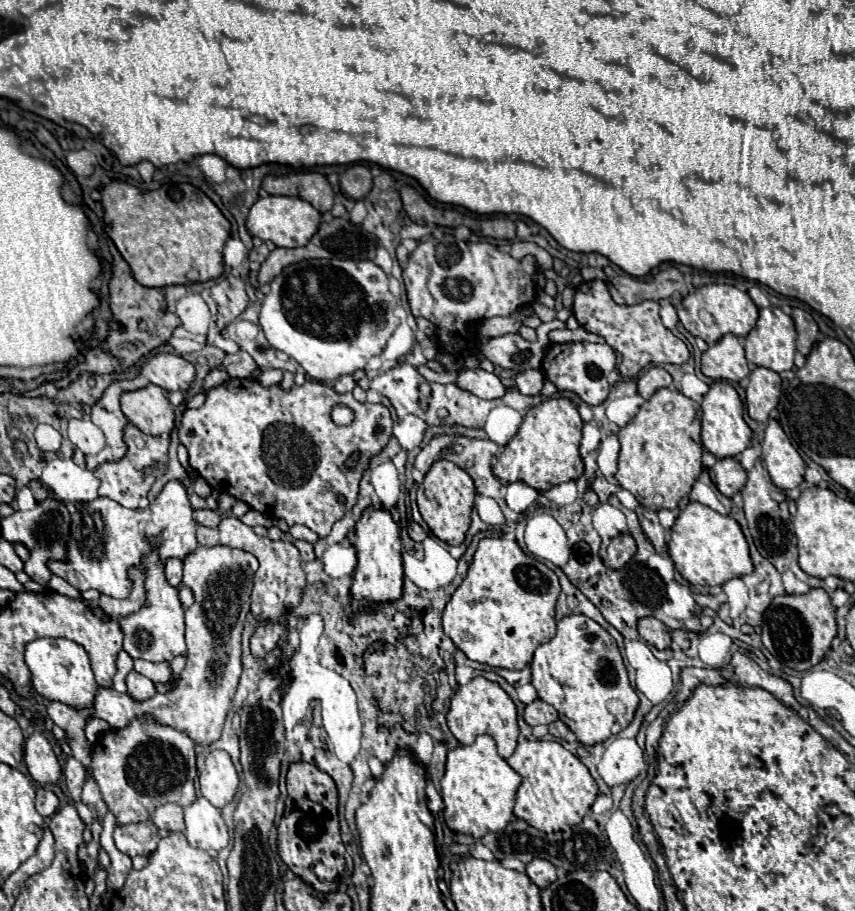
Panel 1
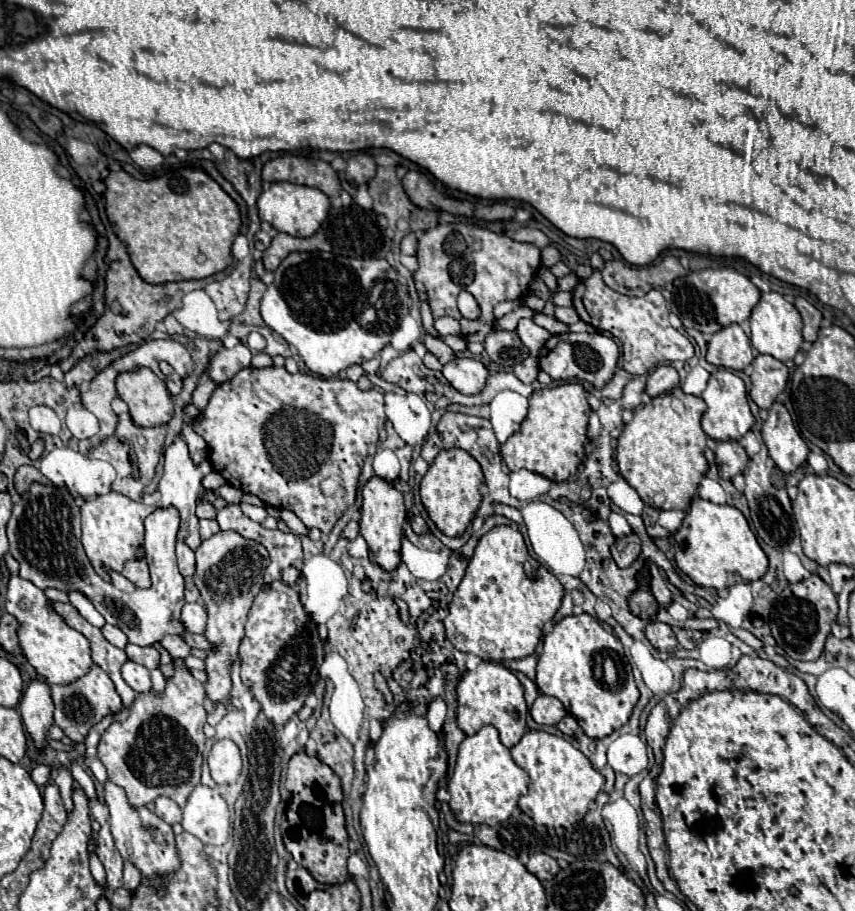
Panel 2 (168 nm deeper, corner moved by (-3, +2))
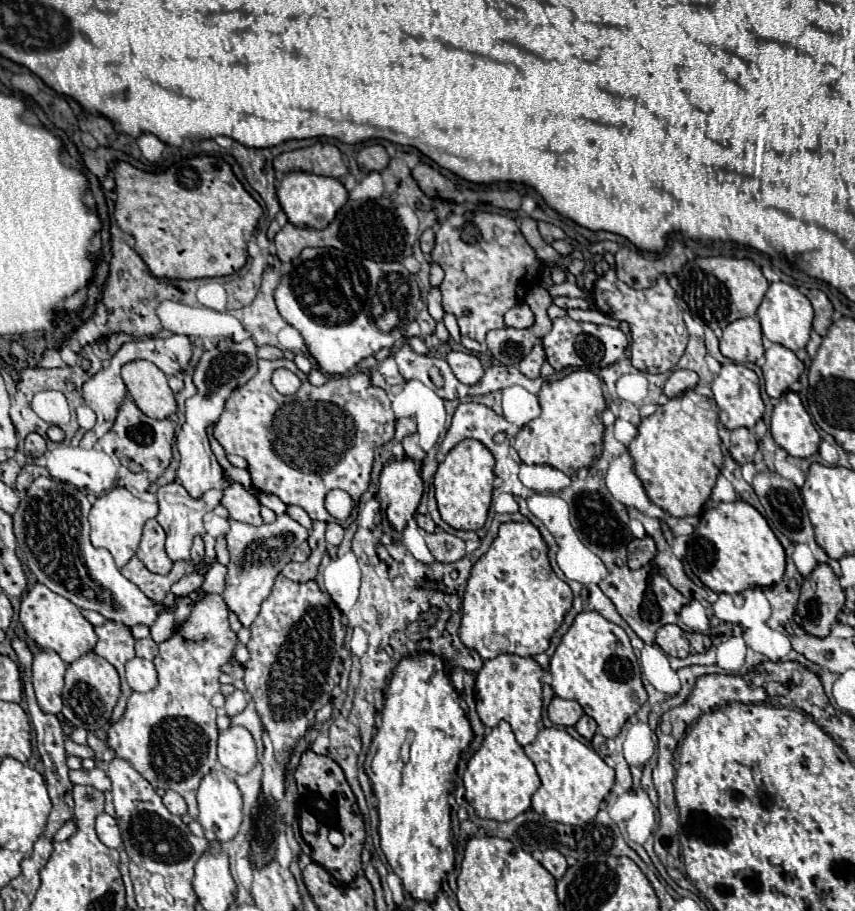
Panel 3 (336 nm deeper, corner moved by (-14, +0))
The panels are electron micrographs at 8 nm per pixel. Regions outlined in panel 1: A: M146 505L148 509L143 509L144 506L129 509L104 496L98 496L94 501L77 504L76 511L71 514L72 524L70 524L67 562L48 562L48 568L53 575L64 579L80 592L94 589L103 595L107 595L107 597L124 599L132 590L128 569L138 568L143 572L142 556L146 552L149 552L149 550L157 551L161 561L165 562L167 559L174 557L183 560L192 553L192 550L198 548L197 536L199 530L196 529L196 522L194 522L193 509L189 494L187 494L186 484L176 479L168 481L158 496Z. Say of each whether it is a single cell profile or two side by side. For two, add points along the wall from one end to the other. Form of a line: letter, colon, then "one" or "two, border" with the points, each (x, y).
A: one

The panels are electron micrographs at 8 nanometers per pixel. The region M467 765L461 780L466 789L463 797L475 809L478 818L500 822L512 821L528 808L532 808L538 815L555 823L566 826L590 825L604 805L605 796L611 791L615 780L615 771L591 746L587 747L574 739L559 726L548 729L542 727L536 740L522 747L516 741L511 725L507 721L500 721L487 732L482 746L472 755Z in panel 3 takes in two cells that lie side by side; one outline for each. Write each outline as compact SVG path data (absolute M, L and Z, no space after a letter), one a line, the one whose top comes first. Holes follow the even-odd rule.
M500 721L487 732L482 746L472 755L467 765L461 780L466 789L463 797L475 809L478 818L512 821L531 808L532 795L538 790L541 779L534 763L528 759L523 747L516 741L507 721Z
M542 727L536 740L523 747L536 767L541 784L532 795L531 808L545 819L566 826L590 825L614 785L615 771L591 746L574 739L564 728Z

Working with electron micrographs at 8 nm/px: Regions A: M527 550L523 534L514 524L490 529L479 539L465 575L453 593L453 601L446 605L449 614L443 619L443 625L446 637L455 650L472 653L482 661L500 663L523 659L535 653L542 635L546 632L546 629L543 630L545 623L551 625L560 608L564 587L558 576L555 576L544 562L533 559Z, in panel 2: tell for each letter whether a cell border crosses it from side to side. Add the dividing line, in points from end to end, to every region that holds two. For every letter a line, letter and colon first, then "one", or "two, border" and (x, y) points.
A: one

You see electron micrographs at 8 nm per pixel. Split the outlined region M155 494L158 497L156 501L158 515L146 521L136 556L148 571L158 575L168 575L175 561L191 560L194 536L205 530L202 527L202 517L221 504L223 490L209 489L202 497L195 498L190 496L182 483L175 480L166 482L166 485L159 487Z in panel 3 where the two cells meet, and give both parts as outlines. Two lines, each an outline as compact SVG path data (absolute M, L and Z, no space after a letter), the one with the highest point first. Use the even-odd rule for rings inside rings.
M178 481L166 482L156 491L158 515L155 519L160 523L166 533L165 549L172 562L180 560L191 560L191 547L195 535L204 531L202 527L202 517L204 514L212 512L217 505L221 504L223 490L209 489L200 498L190 496L182 483Z
M155 518L148 519L143 527L136 556L148 571L158 575L168 575L174 566L166 553L165 542L166 533L160 523Z

